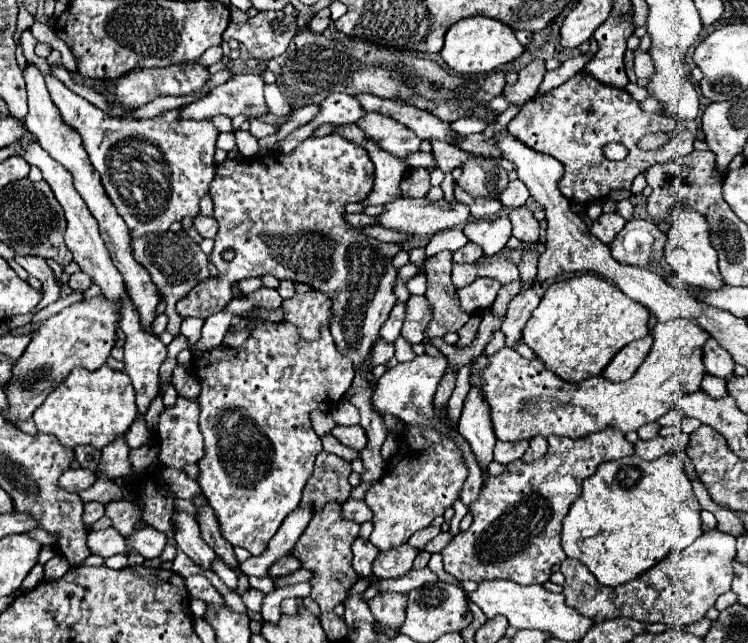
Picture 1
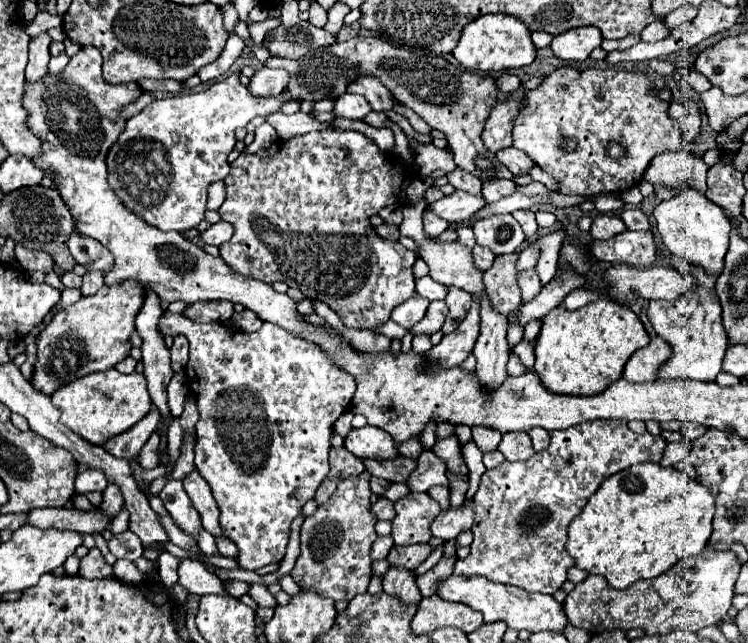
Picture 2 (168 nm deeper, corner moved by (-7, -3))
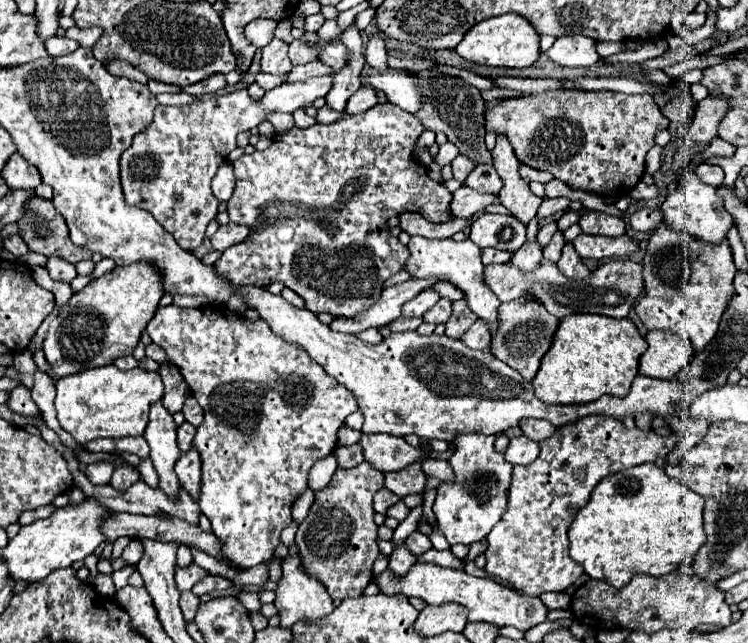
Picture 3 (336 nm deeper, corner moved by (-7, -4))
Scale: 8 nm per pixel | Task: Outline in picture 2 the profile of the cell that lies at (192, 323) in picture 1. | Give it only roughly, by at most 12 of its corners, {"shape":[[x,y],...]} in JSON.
{"shape":[[164,311],[238,565],[280,563],[354,377],[272,323]]}

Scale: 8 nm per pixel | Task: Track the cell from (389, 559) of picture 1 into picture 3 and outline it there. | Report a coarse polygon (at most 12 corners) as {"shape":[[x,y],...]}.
{"shape":[[414,532],[406,538],[414,556],[432,548],[430,538],[422,532]]}

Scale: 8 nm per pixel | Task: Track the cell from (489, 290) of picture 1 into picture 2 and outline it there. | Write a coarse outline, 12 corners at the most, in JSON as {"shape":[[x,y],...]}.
{"shape":[[528,247],[520,253],[518,271],[536,267],[540,249]]}

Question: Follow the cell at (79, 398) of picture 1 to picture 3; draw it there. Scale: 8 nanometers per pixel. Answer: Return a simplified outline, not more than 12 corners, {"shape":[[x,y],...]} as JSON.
{"shape":[[114,364],[56,382],[78,442],[140,436],[164,396],[158,372]]}

